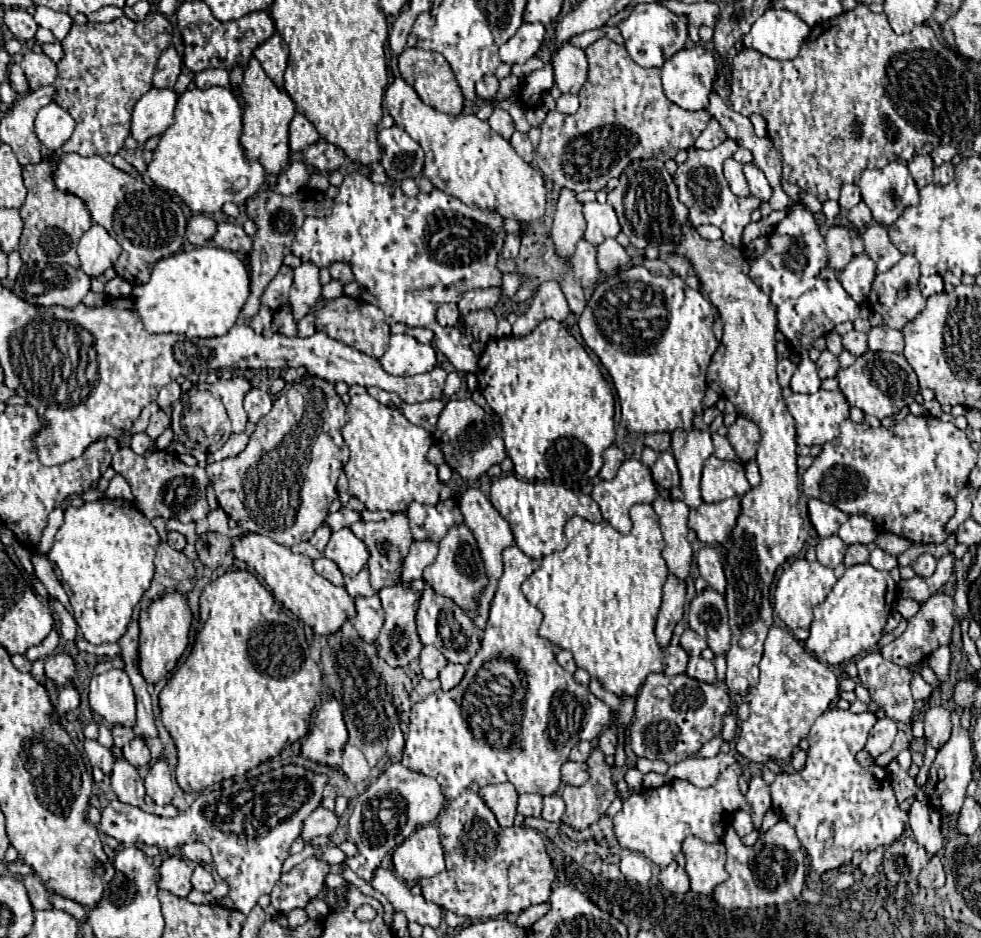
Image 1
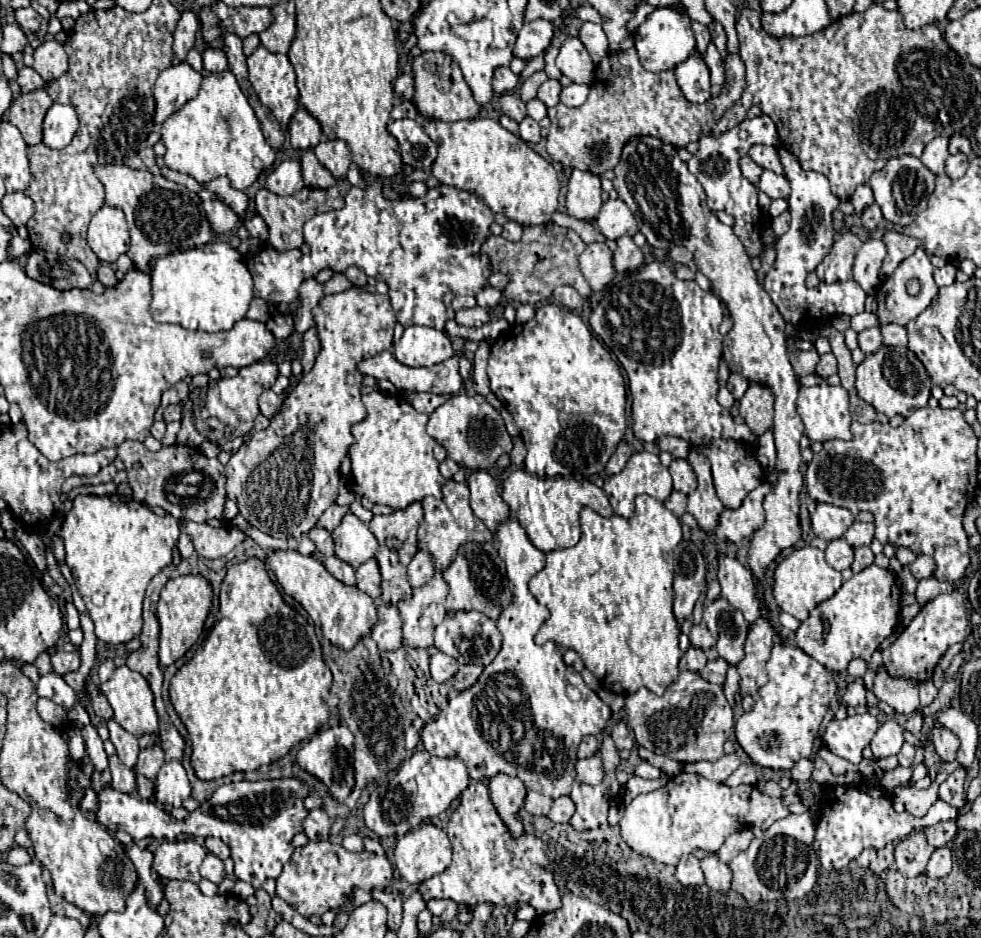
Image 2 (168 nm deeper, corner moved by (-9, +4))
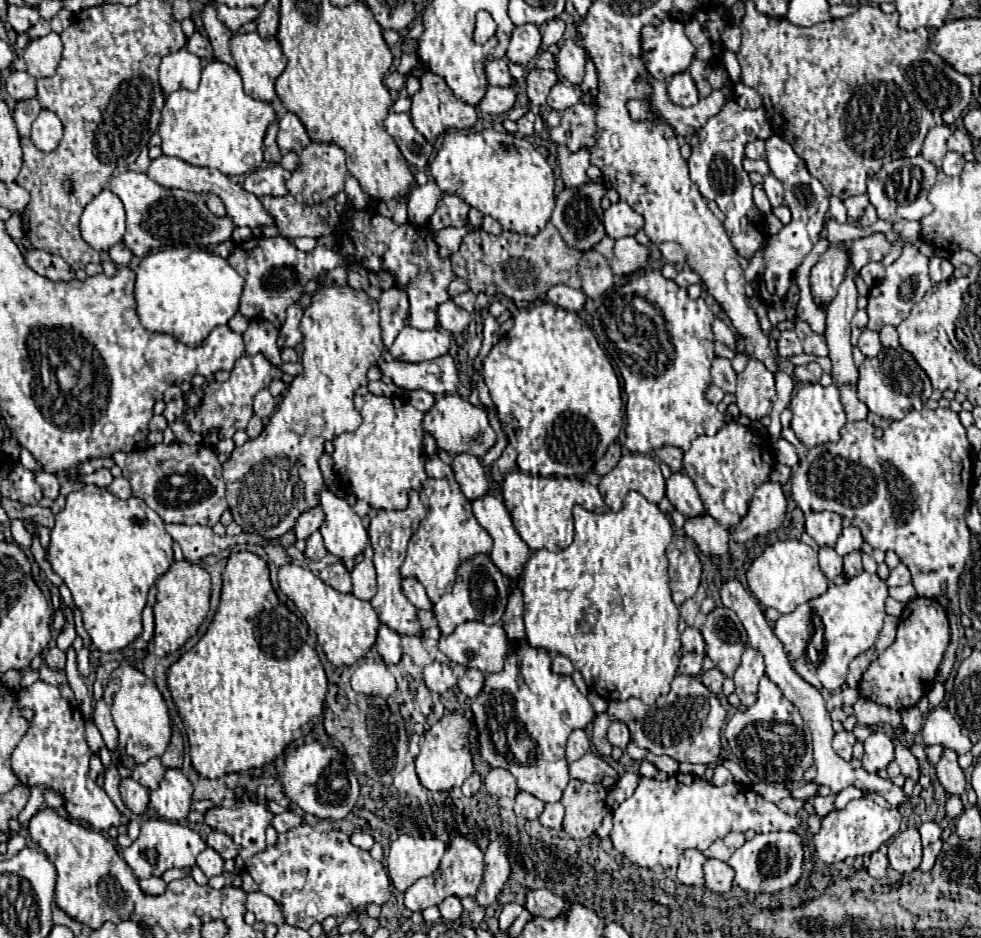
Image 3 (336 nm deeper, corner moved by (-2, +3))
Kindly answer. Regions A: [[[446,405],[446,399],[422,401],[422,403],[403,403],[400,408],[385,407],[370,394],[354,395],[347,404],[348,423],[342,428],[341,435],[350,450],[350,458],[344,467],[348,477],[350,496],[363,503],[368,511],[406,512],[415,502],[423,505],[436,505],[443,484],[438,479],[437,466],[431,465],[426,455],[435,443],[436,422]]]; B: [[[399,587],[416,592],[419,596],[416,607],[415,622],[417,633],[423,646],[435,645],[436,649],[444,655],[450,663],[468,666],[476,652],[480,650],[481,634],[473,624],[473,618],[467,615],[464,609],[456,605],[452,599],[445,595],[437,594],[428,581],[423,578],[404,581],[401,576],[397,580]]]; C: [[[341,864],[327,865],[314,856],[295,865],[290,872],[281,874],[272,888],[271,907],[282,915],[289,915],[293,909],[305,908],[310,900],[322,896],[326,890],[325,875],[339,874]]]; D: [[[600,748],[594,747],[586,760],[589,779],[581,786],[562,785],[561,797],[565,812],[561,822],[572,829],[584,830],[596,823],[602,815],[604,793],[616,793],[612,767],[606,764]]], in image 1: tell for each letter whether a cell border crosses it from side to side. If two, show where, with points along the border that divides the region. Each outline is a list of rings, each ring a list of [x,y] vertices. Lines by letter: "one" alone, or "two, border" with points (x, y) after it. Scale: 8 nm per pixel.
A: two, border (400, 408), (399, 410), (413, 424), (425, 428), (434, 435)
B: one
C: one
D: one

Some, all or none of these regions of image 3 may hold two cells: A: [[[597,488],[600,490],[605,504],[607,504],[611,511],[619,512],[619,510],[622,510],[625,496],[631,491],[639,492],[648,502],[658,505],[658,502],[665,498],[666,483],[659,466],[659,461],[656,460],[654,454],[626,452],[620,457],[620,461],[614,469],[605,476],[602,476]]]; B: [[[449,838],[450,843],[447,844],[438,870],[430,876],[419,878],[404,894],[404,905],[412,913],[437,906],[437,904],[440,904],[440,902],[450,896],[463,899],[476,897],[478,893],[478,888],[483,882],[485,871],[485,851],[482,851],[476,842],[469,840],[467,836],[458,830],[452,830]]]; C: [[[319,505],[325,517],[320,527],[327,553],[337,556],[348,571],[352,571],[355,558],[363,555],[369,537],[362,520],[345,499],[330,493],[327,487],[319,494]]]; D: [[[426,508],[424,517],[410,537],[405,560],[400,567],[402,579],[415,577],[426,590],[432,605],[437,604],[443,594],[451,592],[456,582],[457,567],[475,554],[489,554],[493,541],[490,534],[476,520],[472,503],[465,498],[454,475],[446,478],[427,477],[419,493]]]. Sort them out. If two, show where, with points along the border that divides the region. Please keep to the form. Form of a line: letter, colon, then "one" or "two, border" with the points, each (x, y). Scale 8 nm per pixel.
A: one
B: one
C: one
D: one

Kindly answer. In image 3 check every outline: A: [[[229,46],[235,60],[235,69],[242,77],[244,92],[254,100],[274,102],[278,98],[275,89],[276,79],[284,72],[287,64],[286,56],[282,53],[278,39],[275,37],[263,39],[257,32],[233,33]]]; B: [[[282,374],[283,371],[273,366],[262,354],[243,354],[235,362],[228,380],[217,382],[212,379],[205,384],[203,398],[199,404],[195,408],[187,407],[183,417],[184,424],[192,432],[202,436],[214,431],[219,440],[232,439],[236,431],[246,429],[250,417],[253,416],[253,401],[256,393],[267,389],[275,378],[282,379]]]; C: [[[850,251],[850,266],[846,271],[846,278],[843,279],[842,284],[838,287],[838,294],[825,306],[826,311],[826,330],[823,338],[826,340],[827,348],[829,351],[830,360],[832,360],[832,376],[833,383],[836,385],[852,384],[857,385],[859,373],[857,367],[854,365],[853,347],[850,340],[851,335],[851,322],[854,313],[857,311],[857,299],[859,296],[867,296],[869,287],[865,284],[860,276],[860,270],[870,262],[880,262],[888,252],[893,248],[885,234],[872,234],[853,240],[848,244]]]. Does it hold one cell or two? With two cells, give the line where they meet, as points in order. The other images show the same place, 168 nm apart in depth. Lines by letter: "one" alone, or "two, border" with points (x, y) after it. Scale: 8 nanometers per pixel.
A: one
B: one
C: two, border (850, 266), (854, 273), (854, 284), (859, 295)

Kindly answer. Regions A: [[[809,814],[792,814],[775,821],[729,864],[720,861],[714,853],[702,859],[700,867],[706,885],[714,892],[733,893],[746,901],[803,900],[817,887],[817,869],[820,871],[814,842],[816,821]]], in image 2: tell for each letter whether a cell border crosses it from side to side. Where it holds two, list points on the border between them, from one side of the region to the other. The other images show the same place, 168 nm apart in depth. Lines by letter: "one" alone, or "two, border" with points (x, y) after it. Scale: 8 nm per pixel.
A: two, border (728, 864), (727, 866), (731, 871), (731, 892)

